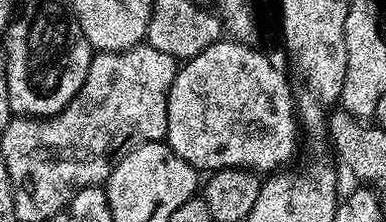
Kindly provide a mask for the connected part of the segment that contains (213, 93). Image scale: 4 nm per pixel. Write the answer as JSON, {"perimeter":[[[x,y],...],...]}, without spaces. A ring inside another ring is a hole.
{"perimeter":[[[218,41],[213,43],[207,49],[203,49],[203,53],[199,53],[194,59],[184,60],[180,64],[175,81],[169,90],[169,100],[167,101],[167,133],[165,134],[164,142],[169,144],[169,148],[178,155],[183,157],[183,161],[187,161],[193,167],[197,168],[201,173],[212,173],[222,171],[224,167],[244,167],[258,173],[273,173],[278,169],[284,168],[285,163],[297,151],[297,135],[299,139],[299,124],[297,122],[297,108],[295,106],[295,91],[285,80],[285,75],[264,55],[261,51],[256,51],[253,45],[248,42],[238,41]],[[250,127],[253,132],[248,135],[245,130]],[[229,131],[241,131],[237,135],[237,139],[225,139],[229,135]]]}

